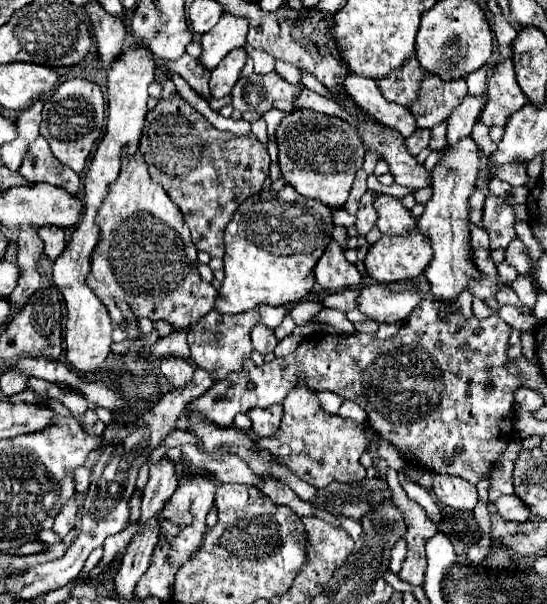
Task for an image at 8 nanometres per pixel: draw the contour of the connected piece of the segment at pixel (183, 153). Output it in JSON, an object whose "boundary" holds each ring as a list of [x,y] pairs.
{"boundary":[[[176,92],[170,98],[160,98],[158,104],[148,110],[140,136],[140,154],[148,164],[150,178],[158,182],[180,208],[196,250],[222,258],[226,224],[248,196],[262,190],[268,178],[270,158],[266,148],[252,132],[238,136],[214,128]]]}

